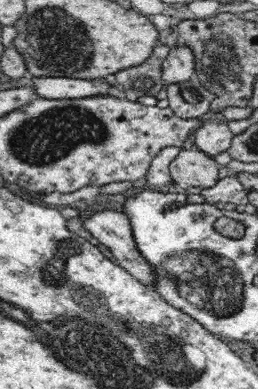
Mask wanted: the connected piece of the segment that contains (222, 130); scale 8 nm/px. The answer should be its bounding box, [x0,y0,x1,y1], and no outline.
[193,123,233,158]

